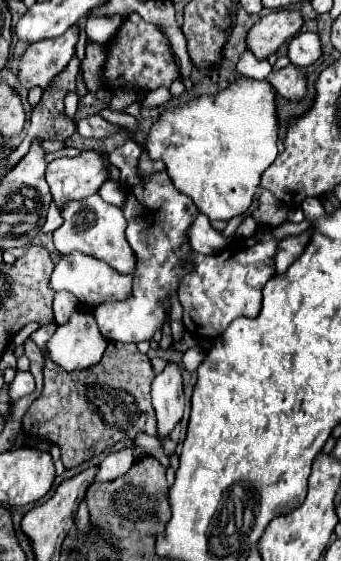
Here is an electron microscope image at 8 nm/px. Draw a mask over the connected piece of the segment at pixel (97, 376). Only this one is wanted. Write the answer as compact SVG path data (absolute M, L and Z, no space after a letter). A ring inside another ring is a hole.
M110 342L108 344L108 354L100 360L100 364L78 370L78 372L62 372L62 368L54 366L46 358L46 368L44 368L44 388L42 394L30 404L28 412L22 418L22 432L34 438L44 438L52 444L56 444L62 452L62 464L66 468L76 468L82 462L92 460L94 456L102 454L106 448L114 446L116 442L122 440L136 440L138 434L154 436L156 432L156 414L150 402L150 384L154 380L154 370L150 366L150 360L146 354L138 352L136 344L120 344L120 342Z

